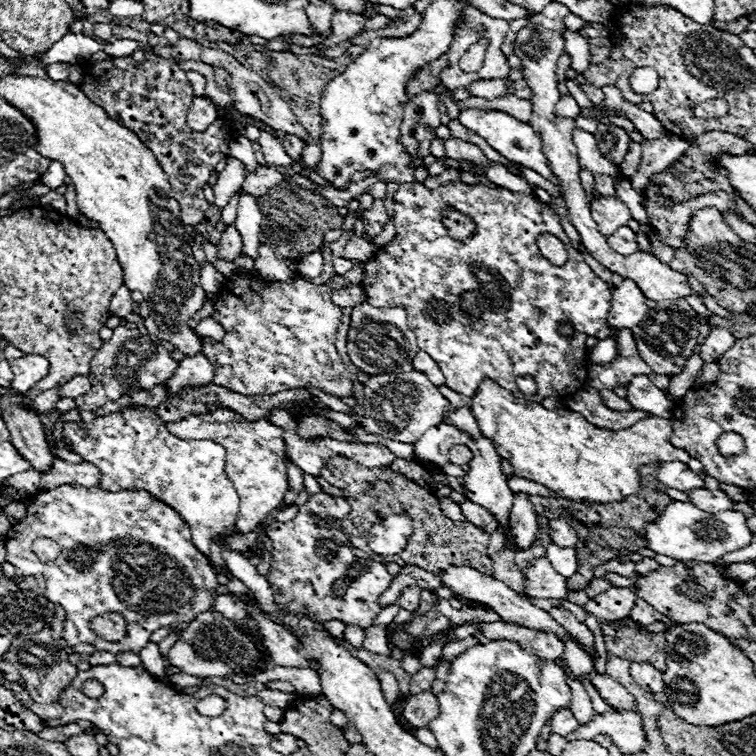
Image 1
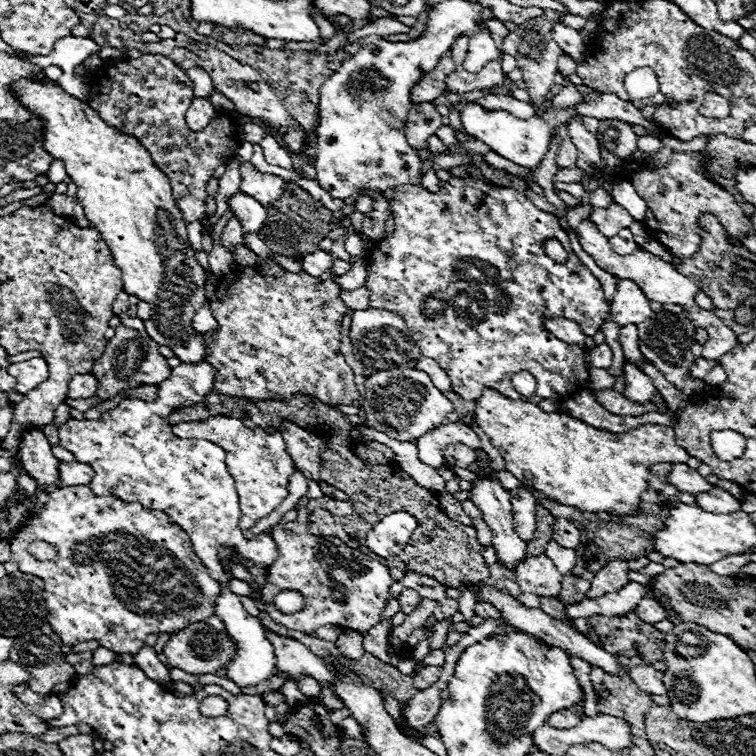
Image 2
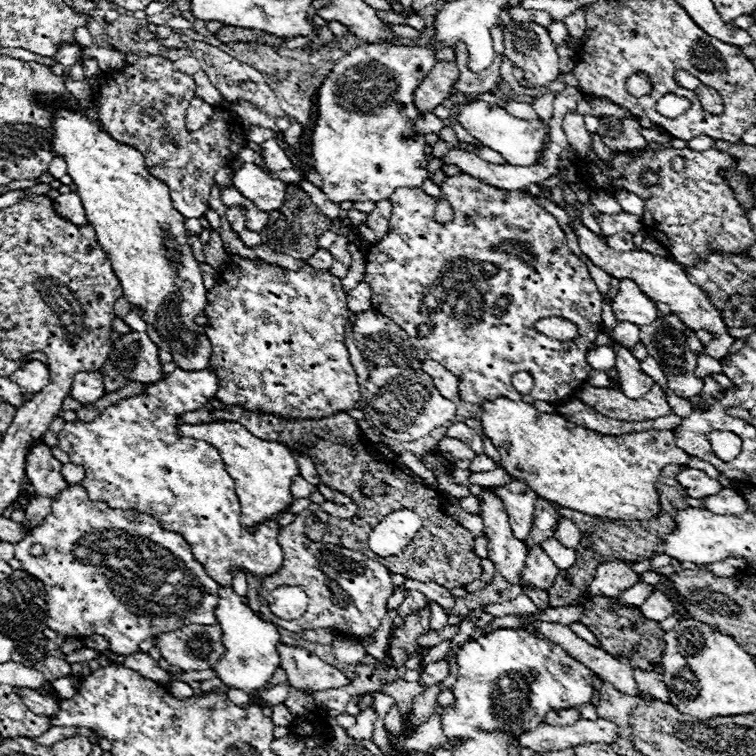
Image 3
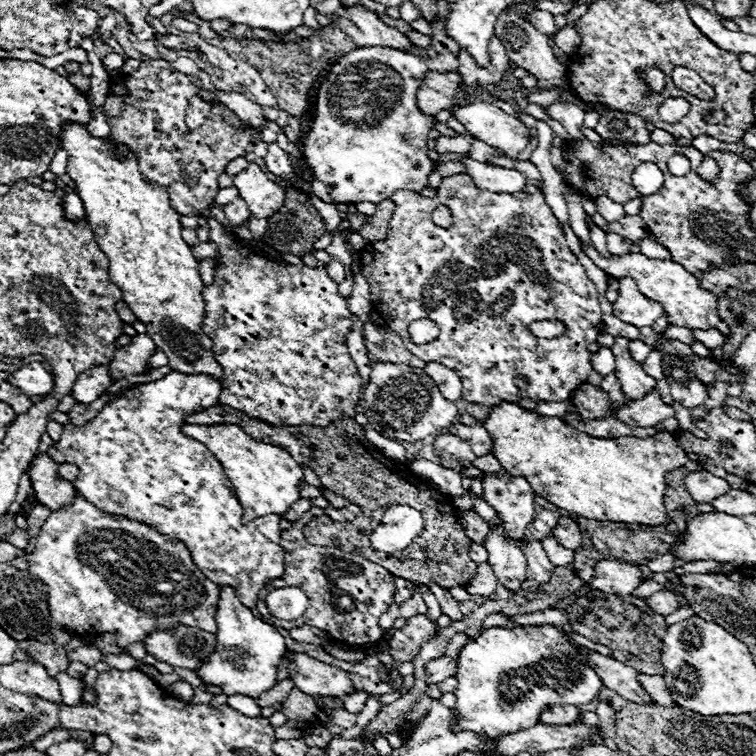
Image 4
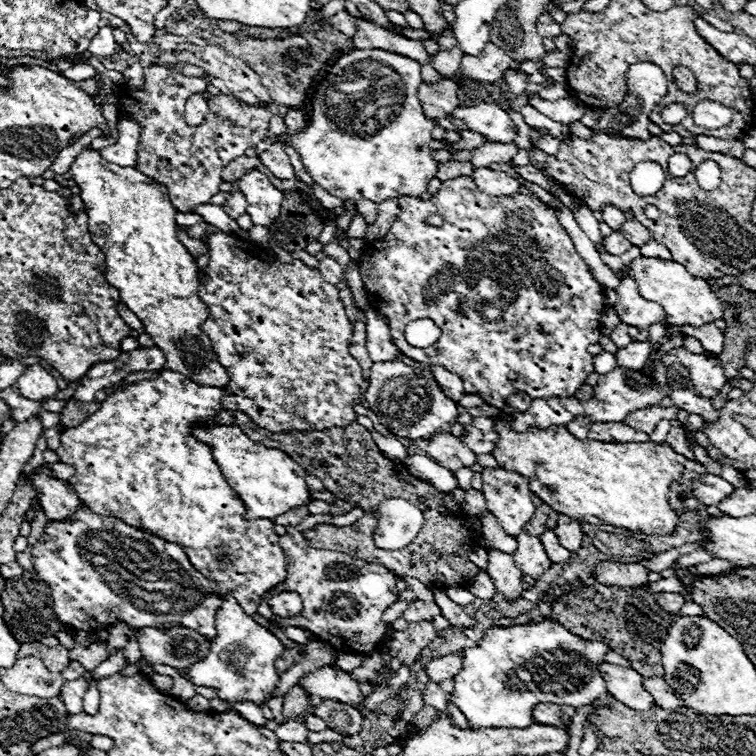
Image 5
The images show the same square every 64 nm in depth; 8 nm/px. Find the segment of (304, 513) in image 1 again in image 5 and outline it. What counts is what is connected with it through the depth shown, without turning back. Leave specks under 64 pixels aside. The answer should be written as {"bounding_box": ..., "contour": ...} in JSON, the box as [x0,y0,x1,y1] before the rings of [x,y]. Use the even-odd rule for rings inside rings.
{"bounding_box":[270,508,398,654],"contour":[[[354,508],[344,516],[316,514],[306,516],[302,524],[290,526],[284,536],[280,536],[280,548],[286,554],[288,576],[284,584],[278,584],[270,594],[278,592],[298,592],[302,598],[302,612],[288,620],[276,620],[284,626],[294,626],[312,632],[320,642],[328,642],[336,650],[350,650],[358,654],[370,654],[376,644],[386,634],[386,622],[382,620],[384,610],[398,600],[396,574],[382,564],[368,564],[350,554],[336,550],[318,550],[308,546],[304,532],[312,530],[316,524],[332,524],[338,528],[352,526],[364,516],[364,510]]]}

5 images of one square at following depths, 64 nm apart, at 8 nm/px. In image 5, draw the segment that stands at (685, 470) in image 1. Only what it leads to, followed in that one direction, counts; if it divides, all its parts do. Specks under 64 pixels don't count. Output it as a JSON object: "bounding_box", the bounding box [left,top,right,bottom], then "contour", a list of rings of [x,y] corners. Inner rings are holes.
{"bounding_box":[694,474,736,506],"contour":[[[706,474],[702,476],[698,482],[694,482],[694,496],[704,502],[706,506],[716,506],[720,504],[720,500],[728,498],[736,488],[726,482],[722,476],[714,476],[714,474]]]}

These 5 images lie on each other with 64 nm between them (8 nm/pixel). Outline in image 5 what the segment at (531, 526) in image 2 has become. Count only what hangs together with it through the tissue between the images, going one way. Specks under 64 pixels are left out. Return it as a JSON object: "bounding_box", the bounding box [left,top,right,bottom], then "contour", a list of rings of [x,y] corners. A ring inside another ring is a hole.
{"bounding_box":[482,468,534,536],"contour":[[[484,468],[482,480],[486,508],[496,516],[506,534],[516,536],[522,532],[534,514],[534,494],[528,488],[528,480],[504,468]]]}

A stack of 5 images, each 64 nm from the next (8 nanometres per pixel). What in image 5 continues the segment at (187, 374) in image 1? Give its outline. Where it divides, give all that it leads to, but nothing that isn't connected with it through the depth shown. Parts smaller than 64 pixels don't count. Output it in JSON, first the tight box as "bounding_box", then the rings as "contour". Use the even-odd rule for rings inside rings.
{"bounding_box":[56,370,286,616],"contour":[[[160,370],[160,374],[152,380],[132,382],[108,394],[98,412],[88,416],[80,426],[62,432],[56,454],[60,456],[60,462],[76,470],[68,484],[72,484],[84,506],[100,516],[114,516],[124,520],[128,526],[180,544],[190,564],[210,580],[216,596],[222,598],[232,594],[244,612],[254,616],[262,596],[286,580],[286,560],[282,548],[278,546],[278,536],[274,534],[274,522],[244,520],[246,506],[242,498],[226,482],[210,446],[192,434],[194,428],[216,426],[214,418],[222,410],[220,398],[220,388],[198,386],[178,372]]]}

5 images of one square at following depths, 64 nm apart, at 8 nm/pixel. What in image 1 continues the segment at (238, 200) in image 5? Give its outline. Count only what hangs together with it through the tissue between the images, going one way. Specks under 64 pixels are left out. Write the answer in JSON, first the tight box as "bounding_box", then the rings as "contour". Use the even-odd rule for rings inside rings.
{"bounding_box":[218,224,242,260],"contour":[[[230,224],[222,232],[222,238],[220,238],[220,244],[218,244],[218,254],[226,260],[236,260],[240,256],[240,250],[242,250],[242,236],[236,230],[236,226]]]}

